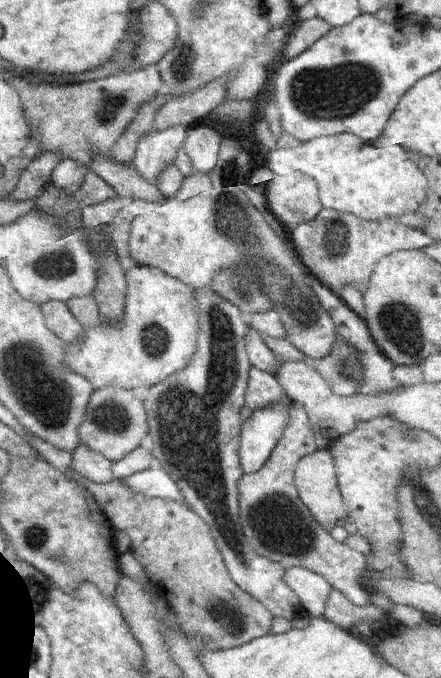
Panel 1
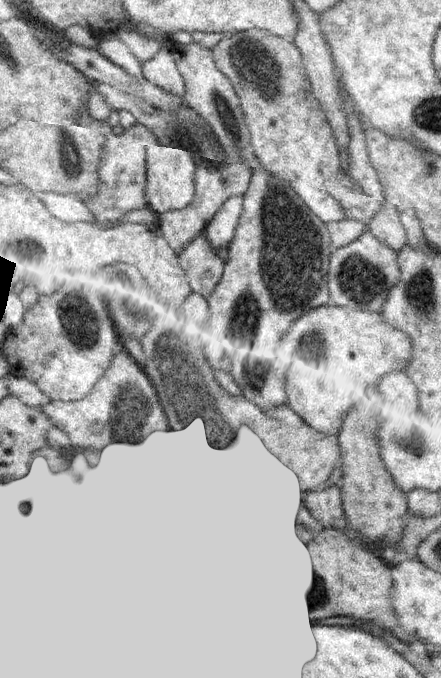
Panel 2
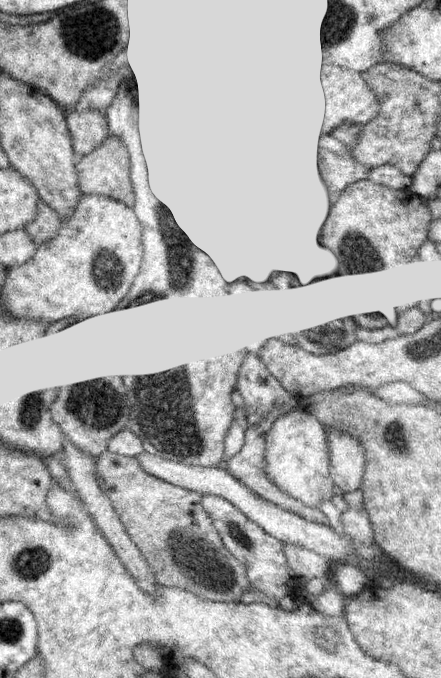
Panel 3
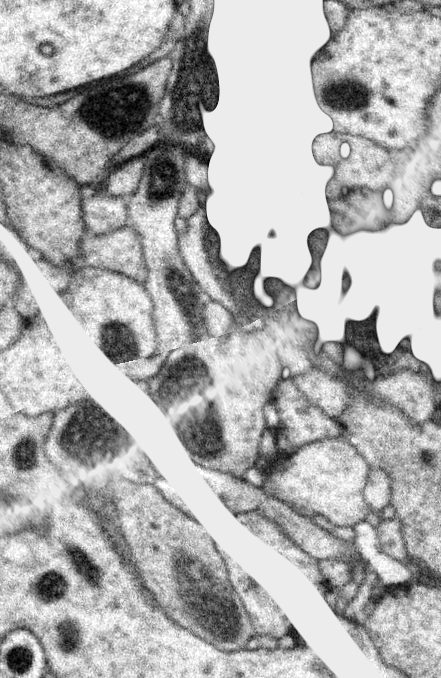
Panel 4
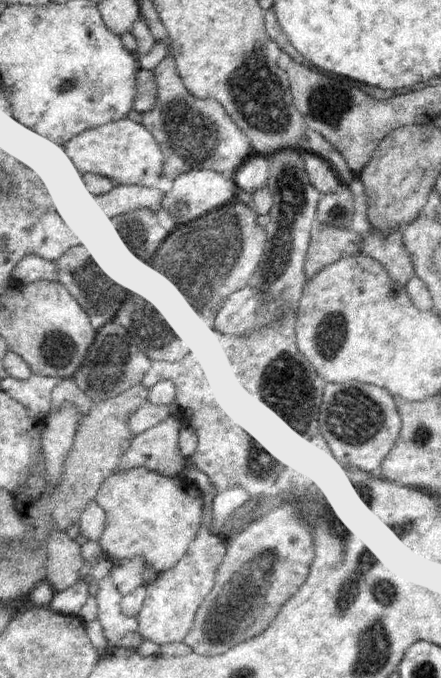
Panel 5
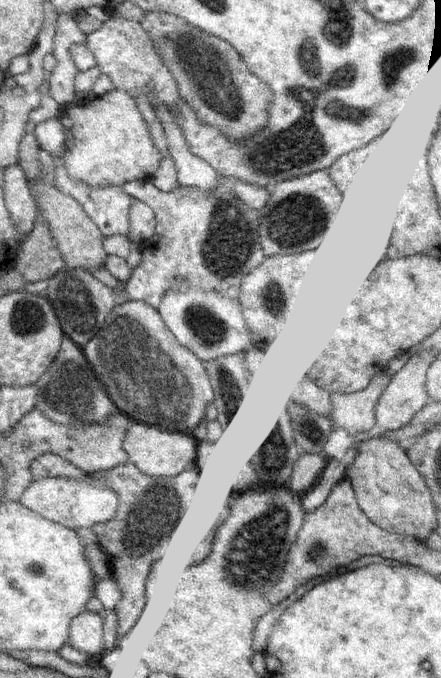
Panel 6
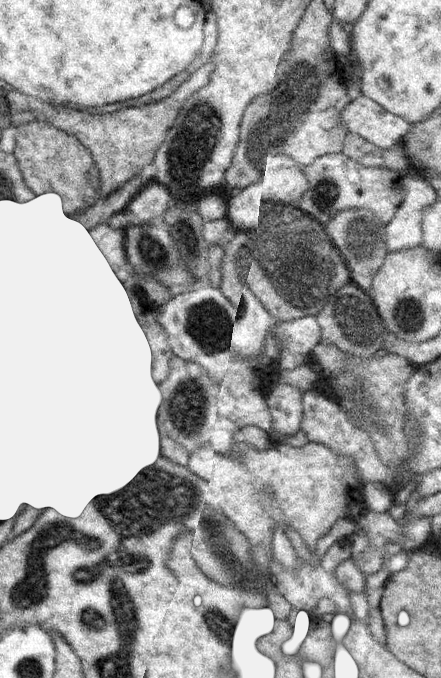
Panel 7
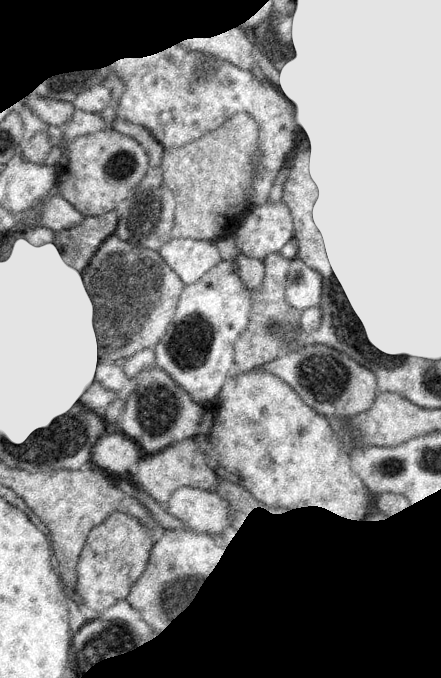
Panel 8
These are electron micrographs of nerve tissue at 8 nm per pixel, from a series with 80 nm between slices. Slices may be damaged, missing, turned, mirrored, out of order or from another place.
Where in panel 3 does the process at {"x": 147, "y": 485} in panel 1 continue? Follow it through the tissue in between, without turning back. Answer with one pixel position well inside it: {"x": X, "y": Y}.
{"x": 210, "y": 481}

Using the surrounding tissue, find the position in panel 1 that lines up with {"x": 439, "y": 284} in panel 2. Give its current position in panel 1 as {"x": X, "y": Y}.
{"x": 33, "y": 428}

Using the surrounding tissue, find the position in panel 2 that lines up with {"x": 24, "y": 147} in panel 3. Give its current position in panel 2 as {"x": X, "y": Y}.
{"x": 389, "y": 495}

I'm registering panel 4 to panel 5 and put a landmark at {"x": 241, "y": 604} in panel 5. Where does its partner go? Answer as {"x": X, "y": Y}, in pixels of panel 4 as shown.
{"x": 197, "y": 593}

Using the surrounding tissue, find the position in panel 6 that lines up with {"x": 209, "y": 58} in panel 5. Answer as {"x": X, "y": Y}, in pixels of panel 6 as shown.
{"x": 193, "y": 599}

